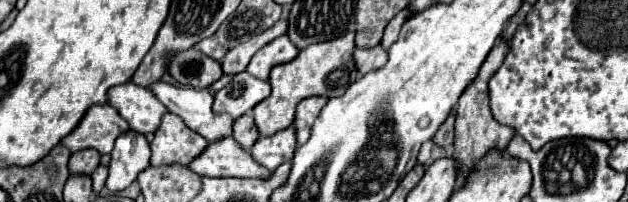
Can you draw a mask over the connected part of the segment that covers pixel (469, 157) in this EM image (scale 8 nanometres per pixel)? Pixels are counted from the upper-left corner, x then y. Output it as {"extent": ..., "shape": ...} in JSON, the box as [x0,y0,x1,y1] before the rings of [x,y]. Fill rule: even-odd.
{"extent":[455,40,515,178],"shape":[[[499,40],[495,44],[495,48],[489,52],[487,60],[481,64],[479,74],[475,76],[475,80],[465,88],[465,92],[459,98],[457,104],[457,120],[455,120],[455,158],[459,162],[459,174],[465,178],[473,164],[483,158],[487,154],[487,150],[491,148],[505,148],[509,144],[509,140],[513,138],[515,130],[511,126],[501,126],[495,118],[493,112],[489,110],[489,78],[493,78],[493,74],[499,70],[503,58],[509,52],[509,42],[507,40]]]}

